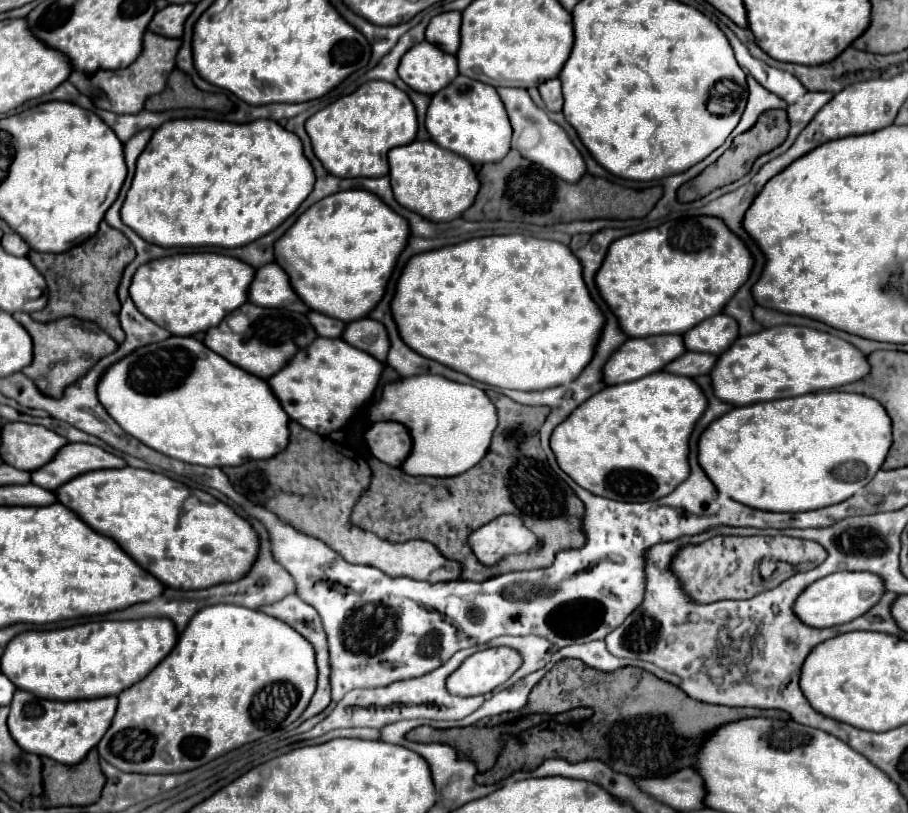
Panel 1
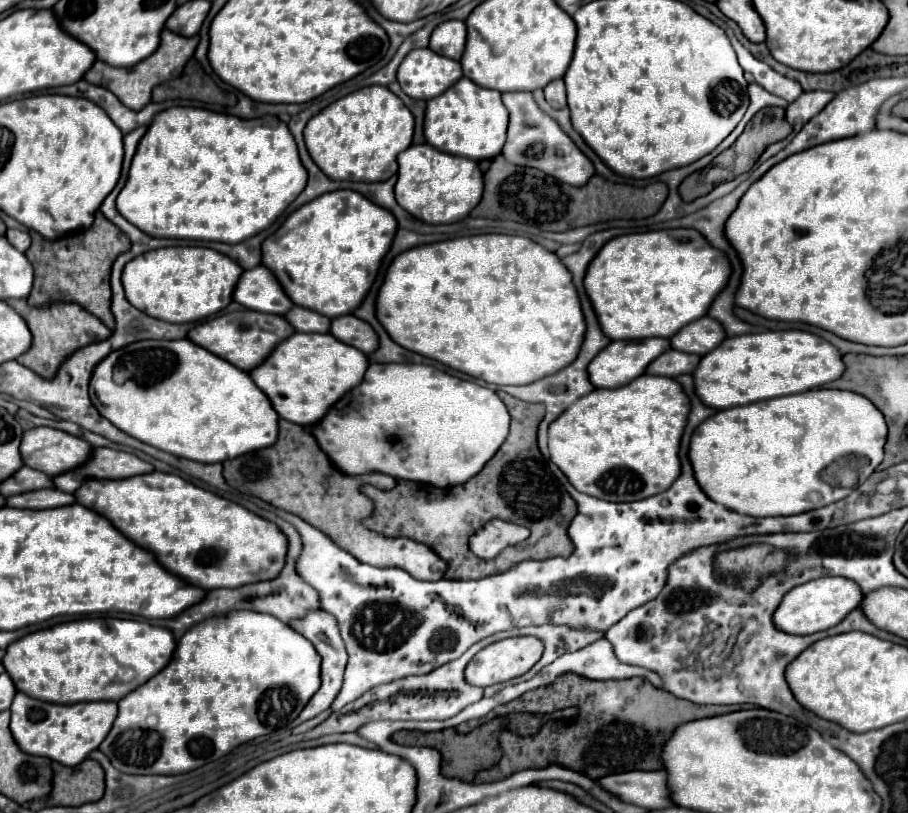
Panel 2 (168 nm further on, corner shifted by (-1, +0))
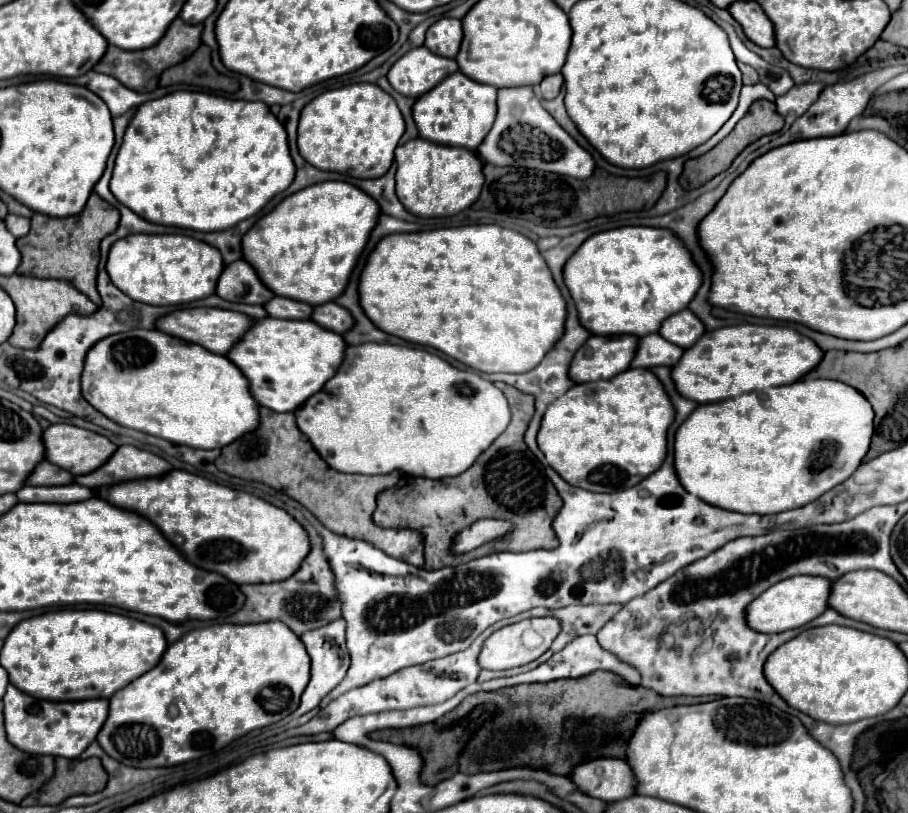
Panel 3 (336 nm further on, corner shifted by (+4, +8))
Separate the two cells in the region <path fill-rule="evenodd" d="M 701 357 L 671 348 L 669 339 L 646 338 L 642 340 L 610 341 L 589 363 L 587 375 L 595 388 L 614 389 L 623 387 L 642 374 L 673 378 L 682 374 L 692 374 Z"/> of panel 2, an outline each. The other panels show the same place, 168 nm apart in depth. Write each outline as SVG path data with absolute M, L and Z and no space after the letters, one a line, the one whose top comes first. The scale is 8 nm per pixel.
M663 338L610 341L589 363L587 368L588 379L592 386L598 389L623 387L636 377L645 374L646 367L668 349L671 349L670 341Z
M675 348L664 351L646 367L645 374L659 375L661 378L673 378L682 374L692 374L701 357L691 353L677 351Z

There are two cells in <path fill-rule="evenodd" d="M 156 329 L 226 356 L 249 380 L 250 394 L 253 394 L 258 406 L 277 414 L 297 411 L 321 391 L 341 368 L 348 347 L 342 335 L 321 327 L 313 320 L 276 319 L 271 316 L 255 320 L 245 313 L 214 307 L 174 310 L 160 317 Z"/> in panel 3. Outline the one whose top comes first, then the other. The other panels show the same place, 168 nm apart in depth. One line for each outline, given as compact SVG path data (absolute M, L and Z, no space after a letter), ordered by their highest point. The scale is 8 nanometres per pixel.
M183 307L177 311L174 310L167 316L160 317L156 329L170 336L180 337L189 343L201 345L214 354L226 356L229 351L232 351L233 346L237 346L237 343L244 339L245 333L252 329L255 322L253 317L245 313L238 313L238 311L215 309L214 307L195 307L194 309Z
M267 316L256 319L252 329L226 357L249 380L250 394L257 400L258 406L285 414L301 408L337 374L343 364L346 347L348 345L342 335L321 327L313 320Z

